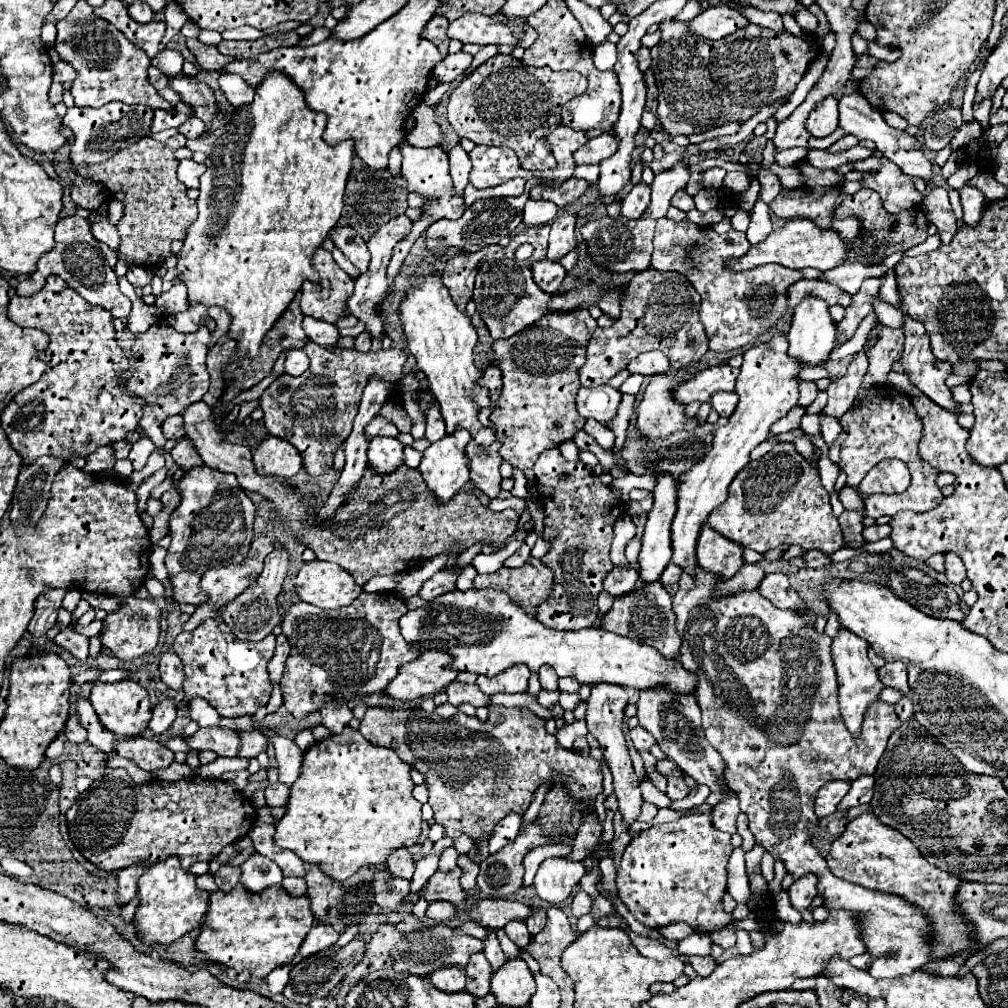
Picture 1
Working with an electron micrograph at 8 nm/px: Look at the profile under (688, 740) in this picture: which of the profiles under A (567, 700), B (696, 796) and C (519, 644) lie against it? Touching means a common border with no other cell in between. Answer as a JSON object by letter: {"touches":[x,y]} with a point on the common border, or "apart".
{"A":"apart","B":{"touches":[707,789]},"C":{"touches":[668,688]}}

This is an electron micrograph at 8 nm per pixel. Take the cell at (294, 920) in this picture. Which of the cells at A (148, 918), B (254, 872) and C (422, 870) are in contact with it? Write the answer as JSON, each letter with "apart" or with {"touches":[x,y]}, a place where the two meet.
{"A":{"touches":[208,905]},"B":{"touches":[255,892]},"C":"apart"}

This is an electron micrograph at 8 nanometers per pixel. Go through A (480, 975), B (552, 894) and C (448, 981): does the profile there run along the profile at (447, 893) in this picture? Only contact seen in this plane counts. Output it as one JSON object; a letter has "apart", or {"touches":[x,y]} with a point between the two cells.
{"A":"apart","B":"apart","C":"apart"}

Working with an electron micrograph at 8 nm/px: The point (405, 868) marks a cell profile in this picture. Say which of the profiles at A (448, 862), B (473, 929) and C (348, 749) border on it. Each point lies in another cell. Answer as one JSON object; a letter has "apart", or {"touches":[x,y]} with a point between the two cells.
{"A":"apart","B":"apart","C":{"touches":[392,853]}}

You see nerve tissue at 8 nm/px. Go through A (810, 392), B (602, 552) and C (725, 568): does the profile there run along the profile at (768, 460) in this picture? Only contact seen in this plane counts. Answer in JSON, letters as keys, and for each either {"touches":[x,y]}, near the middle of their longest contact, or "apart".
{"A":"apart","B":"apart","C":{"touches":[724,536]}}

